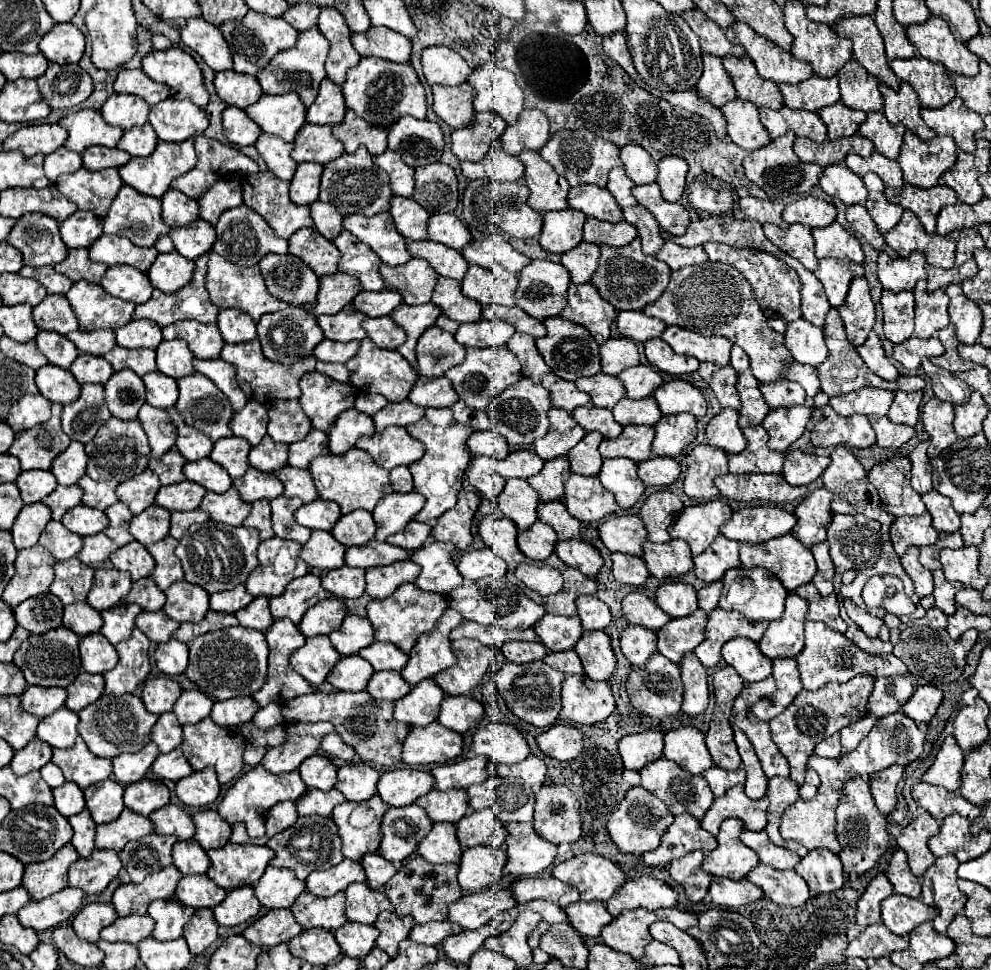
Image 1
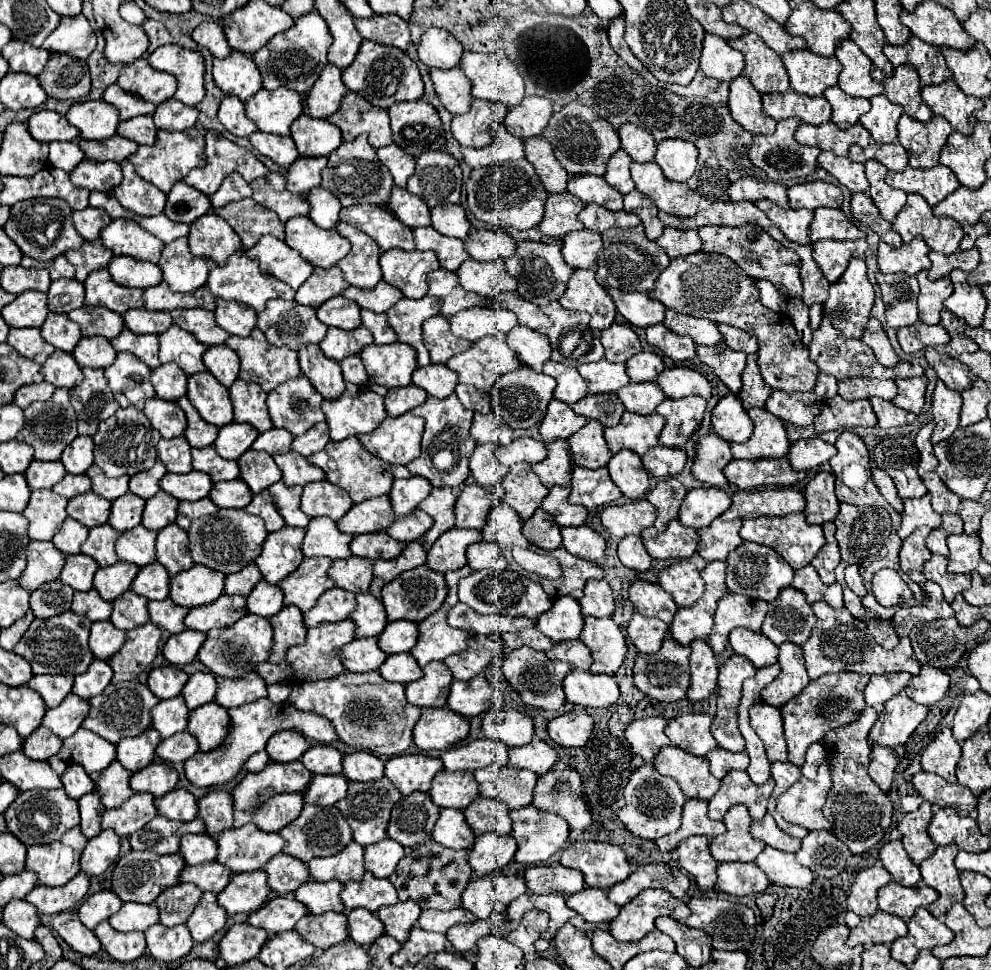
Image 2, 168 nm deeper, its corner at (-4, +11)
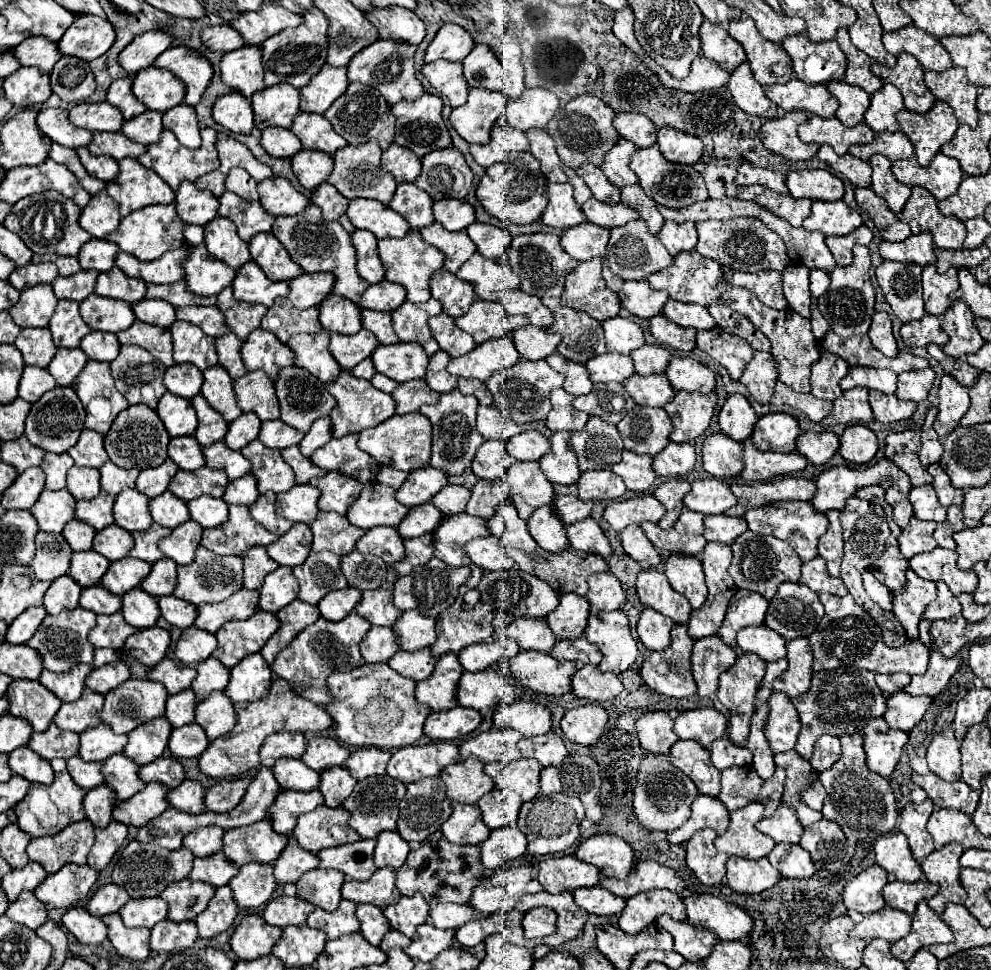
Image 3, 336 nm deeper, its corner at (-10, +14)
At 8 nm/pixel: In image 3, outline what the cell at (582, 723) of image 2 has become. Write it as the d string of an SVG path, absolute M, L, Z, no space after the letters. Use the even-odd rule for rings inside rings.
M588 703L566 711L560 727L572 743L594 745L604 733L606 721L608 721L608 713L604 711L604 707L598 703Z

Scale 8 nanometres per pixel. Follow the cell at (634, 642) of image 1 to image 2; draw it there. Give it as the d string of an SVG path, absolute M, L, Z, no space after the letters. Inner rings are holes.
M634 612L630 624L628 624L628 634L634 642L634 646L644 652L644 654L654 654L660 650L662 640L666 638L668 624L660 622L658 618L646 618L638 612Z

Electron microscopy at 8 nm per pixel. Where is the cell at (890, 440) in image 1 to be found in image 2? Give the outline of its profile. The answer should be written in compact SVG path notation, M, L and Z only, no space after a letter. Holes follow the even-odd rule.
M870 398L870 404L878 416L878 426L880 428L894 428L894 426L906 426L912 424L916 414L894 406L892 402L880 400L880 398Z

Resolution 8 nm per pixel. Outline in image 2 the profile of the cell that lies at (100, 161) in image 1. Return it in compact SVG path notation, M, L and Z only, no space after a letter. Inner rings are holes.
M118 134L108 138L108 140L80 140L78 146L86 154L86 158L96 160L96 162L106 162L106 160L122 162L128 156L132 156L138 148L136 142L126 140Z

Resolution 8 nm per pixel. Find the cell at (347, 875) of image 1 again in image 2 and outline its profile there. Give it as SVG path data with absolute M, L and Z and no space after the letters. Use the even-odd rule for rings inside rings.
M350 842L342 852L328 858L314 858L308 862L310 874L318 882L338 880L338 882L360 882L364 876L364 846Z

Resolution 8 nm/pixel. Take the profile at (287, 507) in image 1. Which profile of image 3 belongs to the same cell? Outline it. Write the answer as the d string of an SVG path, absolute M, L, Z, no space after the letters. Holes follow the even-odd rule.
M294 485L290 491L276 497L276 513L292 523L310 525L318 513L316 501L320 491L312 485Z

